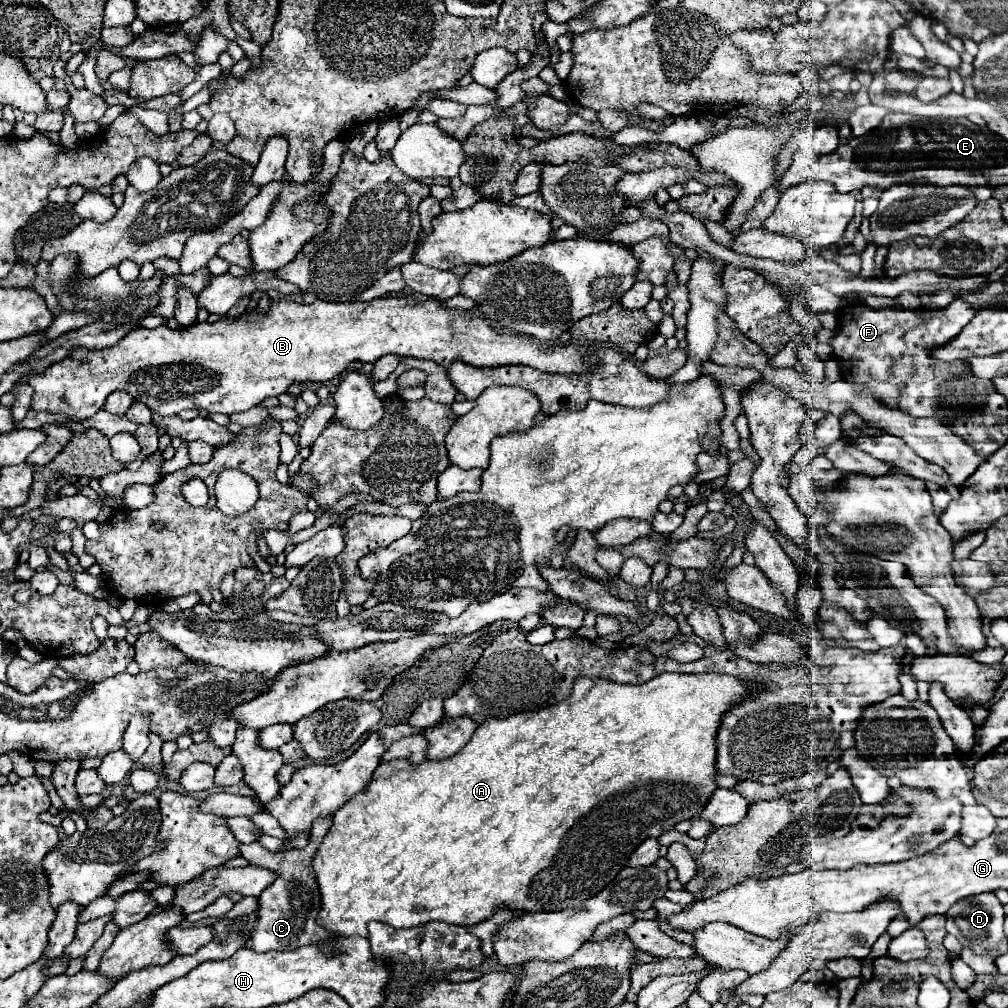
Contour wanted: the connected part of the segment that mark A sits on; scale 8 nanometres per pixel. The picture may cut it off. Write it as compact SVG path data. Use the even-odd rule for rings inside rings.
M708 672L708 674L660 674L644 684L616 684L612 680L606 678L596 678L596 676L580 676L576 678L574 686L572 686L572 694L568 696L568 700L564 700L562 704L554 704L554 706L546 706L546 708L538 708L538 710L528 710L528 712L518 712L512 714L508 718L488 718L484 724L478 726L478 730L474 732L474 736L470 738L470 742L452 758L448 760L424 760L416 766L412 766L406 760L390 760L390 762L382 762L372 780L368 782L366 790L356 794L352 800L348 800L348 804L344 804L336 814L334 814L334 826L328 832L328 838L324 838L324 844L320 846L320 850L314 856L314 872L316 872L316 880L320 886L320 894L322 894L322 910L318 914L318 922L328 928L330 932L340 932L340 936L350 936L350 934L360 934L360 936L368 936L366 924L370 920L378 920L378 922L388 922L394 928L412 928L412 926L420 926L426 924L430 920L442 920L446 924L458 924L458 926L468 926L468 924L476 924L482 920L488 920L488 916L494 914L494 910L500 904L508 904L512 910L518 912L552 912L552 910L566 910L566 908L578 908L588 896L594 896L596 892L600 892L604 886L608 886L614 876L626 866L630 852L636 850L636 844L644 842L646 838L658 838L664 832L672 830L678 822L682 820L692 820L694 816L700 816L700 808L704 808L704 804L708 804L708 796L712 796L712 792L718 788L714 778L716 778L716 734L718 728L722 724L722 716L734 708L736 704L744 702L746 698L750 698L754 692L758 690L758 684L754 682L746 682L740 680L736 676L726 676L726 674L716 674L716 672Z

